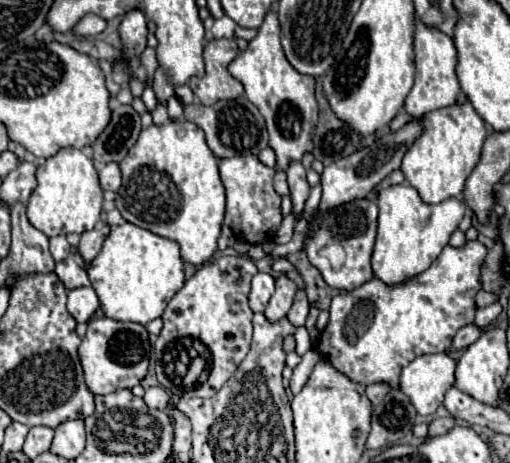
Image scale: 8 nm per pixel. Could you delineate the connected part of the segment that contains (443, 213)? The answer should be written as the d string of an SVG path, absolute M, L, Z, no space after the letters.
M412 186L380 190L378 208L378 238L372 252L372 272L386 286L400 286L430 268L466 214L466 204L462 204L460 198L450 198L442 204L424 204Z

